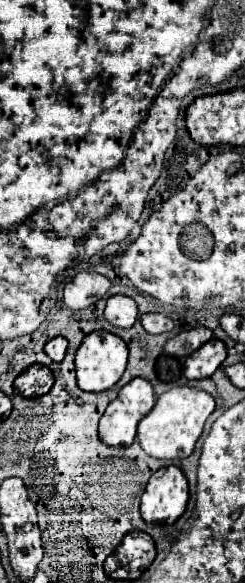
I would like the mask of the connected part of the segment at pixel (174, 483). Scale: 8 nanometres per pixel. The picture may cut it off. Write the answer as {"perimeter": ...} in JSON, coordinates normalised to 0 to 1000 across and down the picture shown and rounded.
{"perimeter":[[[722,799],[649,803],[584,844],[576,885],[600,899],[706,899],[763,868],[763,820]]]}

